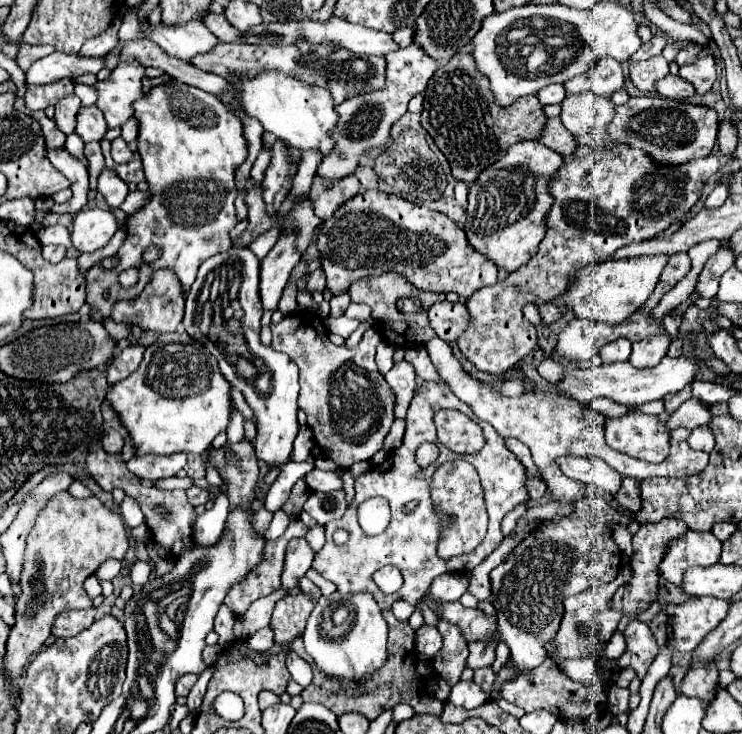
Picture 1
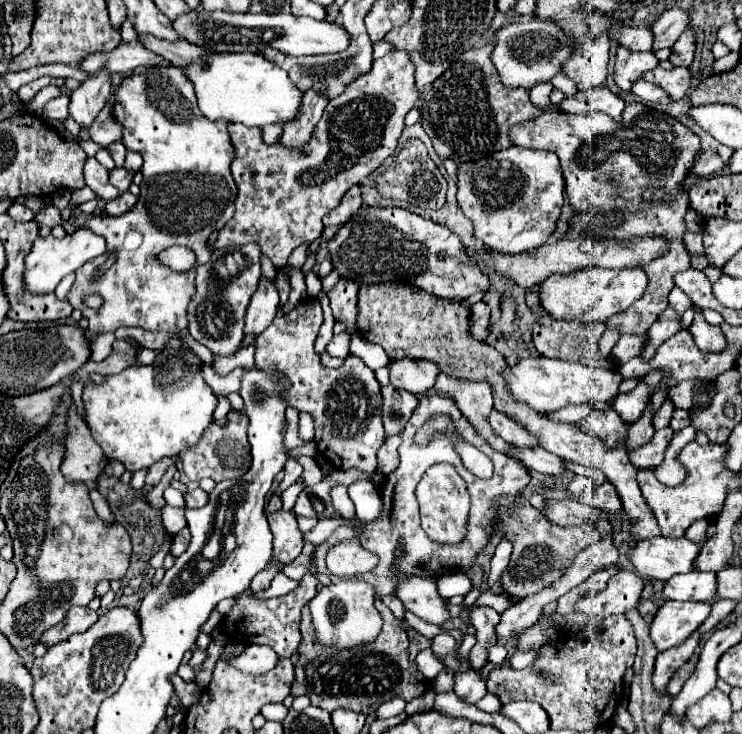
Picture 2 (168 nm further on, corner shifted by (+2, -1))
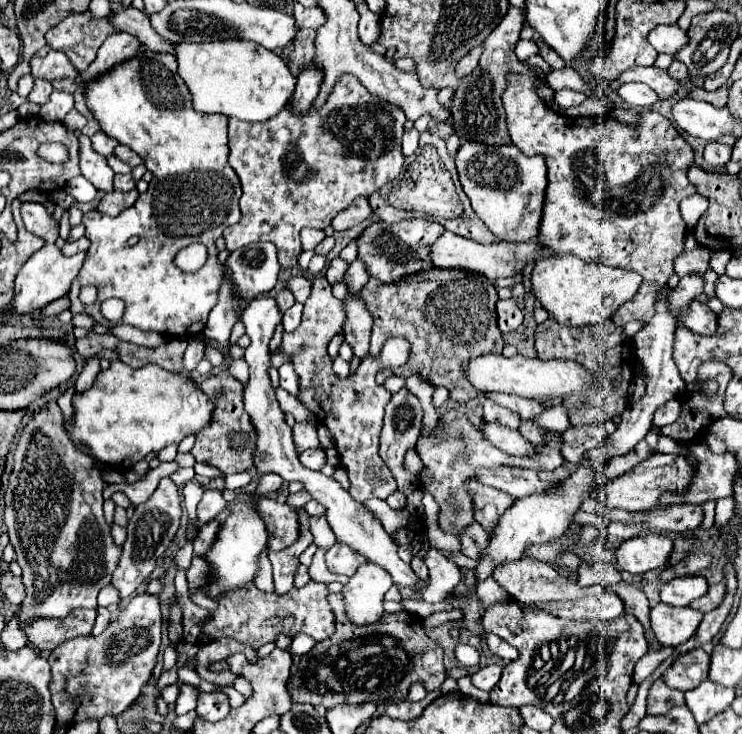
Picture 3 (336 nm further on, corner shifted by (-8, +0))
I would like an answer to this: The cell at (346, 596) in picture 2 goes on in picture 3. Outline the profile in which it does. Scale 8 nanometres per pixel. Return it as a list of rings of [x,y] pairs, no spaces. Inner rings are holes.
[[[371,562],[359,566],[341,592],[351,622],[357,626],[377,622],[383,614],[383,594],[391,586],[391,576],[381,566]]]

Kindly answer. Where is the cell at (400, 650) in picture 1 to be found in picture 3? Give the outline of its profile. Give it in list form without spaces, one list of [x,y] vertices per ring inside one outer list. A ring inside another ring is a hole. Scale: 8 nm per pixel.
[[[329,594],[327,600],[333,608],[337,628],[331,638],[317,642],[307,654],[293,656],[291,682],[287,682],[293,702],[325,708],[363,702],[381,704],[391,698],[405,698],[413,682],[423,682],[429,692],[445,682],[443,650],[425,634],[419,618],[407,612],[395,612],[381,616],[373,626],[355,626],[347,618],[341,594]],[[391,640],[395,642],[391,644]],[[417,650],[421,650],[421,654]]]

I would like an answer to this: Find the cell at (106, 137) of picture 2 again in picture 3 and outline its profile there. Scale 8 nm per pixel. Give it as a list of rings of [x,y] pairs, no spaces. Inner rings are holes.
[[[101,130],[91,138],[91,142],[93,142],[93,150],[97,152],[97,154],[101,154],[101,156],[105,156],[105,158],[109,158],[111,154],[113,154],[113,150],[115,150],[115,146],[117,146],[117,142],[113,140],[113,138],[109,138],[109,136],[105,136]]]

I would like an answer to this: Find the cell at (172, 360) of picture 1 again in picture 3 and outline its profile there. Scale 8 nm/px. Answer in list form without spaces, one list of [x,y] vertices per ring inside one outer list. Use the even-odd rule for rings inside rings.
[[[111,362],[111,368],[101,370],[89,390],[73,396],[73,410],[73,418],[65,420],[73,444],[77,448],[85,444],[91,458],[127,472],[129,464],[137,464],[149,452],[159,452],[207,426],[213,404],[187,374],[169,374],[155,364],[131,368],[123,362]]]

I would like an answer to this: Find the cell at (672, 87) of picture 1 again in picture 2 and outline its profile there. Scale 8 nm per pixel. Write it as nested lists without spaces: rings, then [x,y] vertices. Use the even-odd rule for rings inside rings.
[[[639,79],[639,81],[633,85],[631,93],[637,95],[641,101],[651,103],[651,105],[671,103],[671,101],[669,101],[669,95],[665,95],[665,91],[661,91],[661,87],[657,87],[655,83],[649,83],[649,81],[645,81],[645,79]]]

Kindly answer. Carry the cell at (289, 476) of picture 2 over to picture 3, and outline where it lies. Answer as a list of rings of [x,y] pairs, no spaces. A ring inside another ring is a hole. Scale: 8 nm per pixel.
[[[311,448],[311,450],[303,450],[299,454],[299,460],[309,470],[321,470],[327,462],[327,456],[325,456],[323,448]]]

